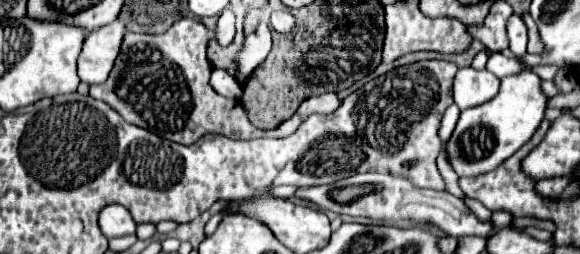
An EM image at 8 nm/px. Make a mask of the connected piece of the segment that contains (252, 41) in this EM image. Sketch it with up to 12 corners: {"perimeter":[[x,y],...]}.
{"perimeter":[[261,23],[247,35],[239,69],[255,69],[271,51],[271,31]]}

